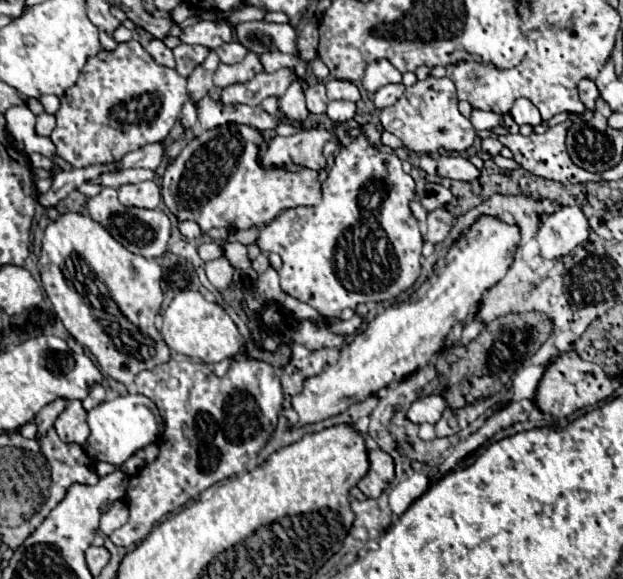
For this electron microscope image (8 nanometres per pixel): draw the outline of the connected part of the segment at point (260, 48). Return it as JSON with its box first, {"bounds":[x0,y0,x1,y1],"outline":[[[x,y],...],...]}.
{"bounds":[236,22,296,54],"outline":[[[244,22],[236,26],[236,36],[248,50],[256,54],[268,50],[280,50],[292,54],[296,50],[296,32],[290,24]]]}

